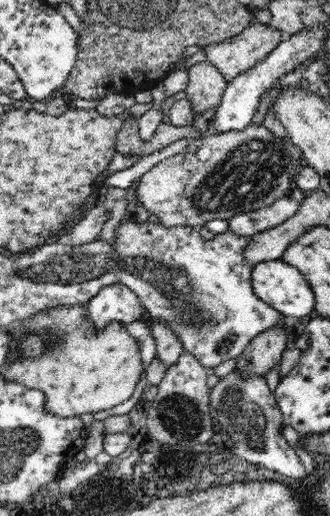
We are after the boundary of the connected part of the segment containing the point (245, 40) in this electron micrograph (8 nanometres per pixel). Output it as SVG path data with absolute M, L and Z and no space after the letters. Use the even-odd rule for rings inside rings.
M251 22L248 28L244 29L240 34L226 39L224 42L211 44L201 48L206 55L206 61L214 68L218 69L226 82L232 82L237 76L243 72L261 63L280 43L285 35L278 29L270 30L268 26Z

